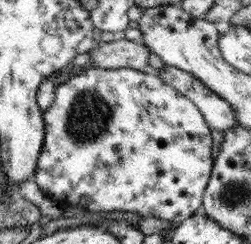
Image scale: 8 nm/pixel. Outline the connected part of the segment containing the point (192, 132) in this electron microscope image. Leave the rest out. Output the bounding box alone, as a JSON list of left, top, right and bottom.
[33,66,213,224]

